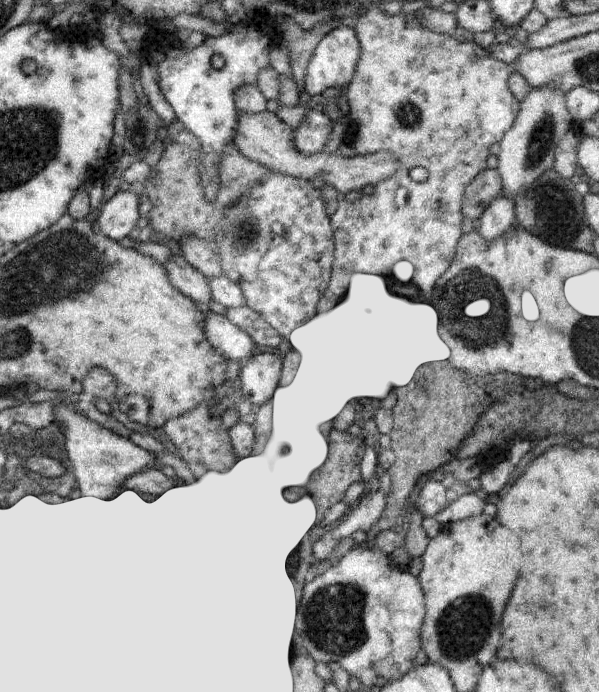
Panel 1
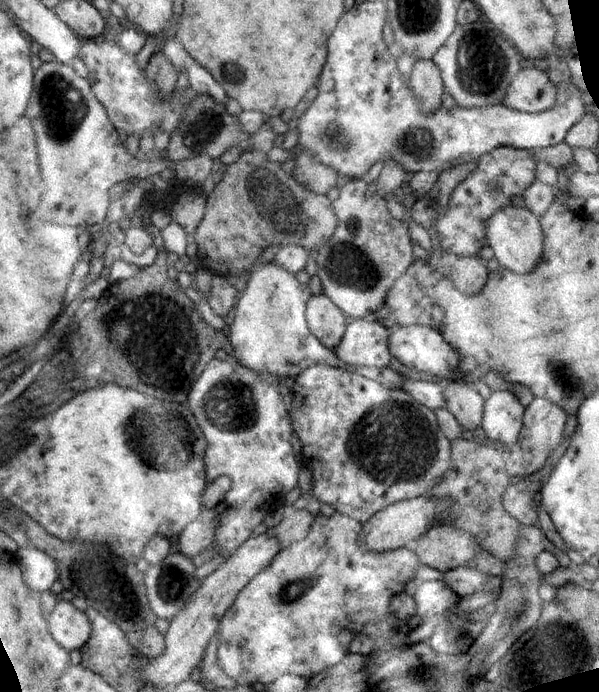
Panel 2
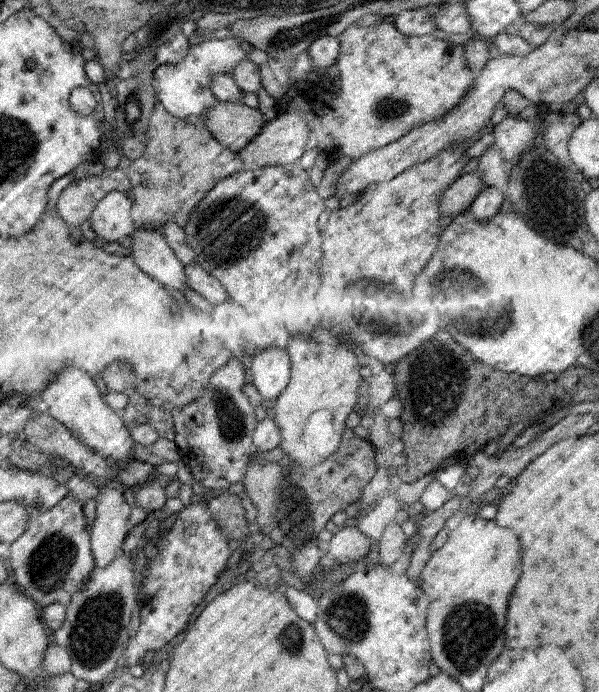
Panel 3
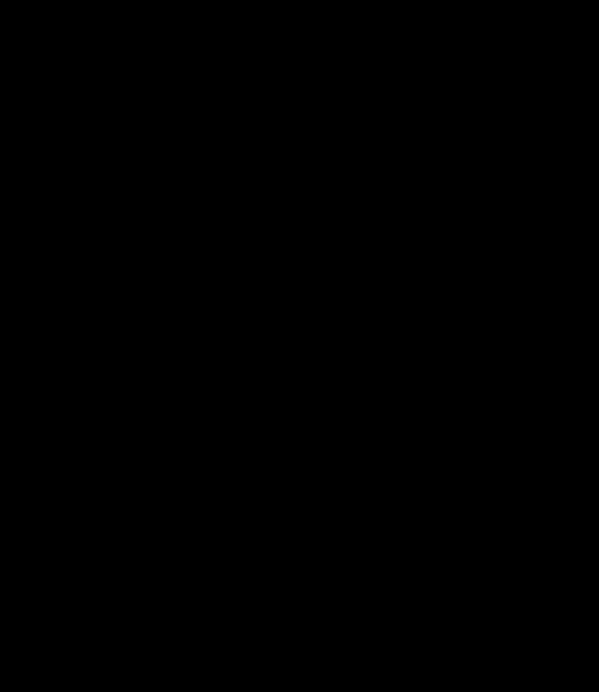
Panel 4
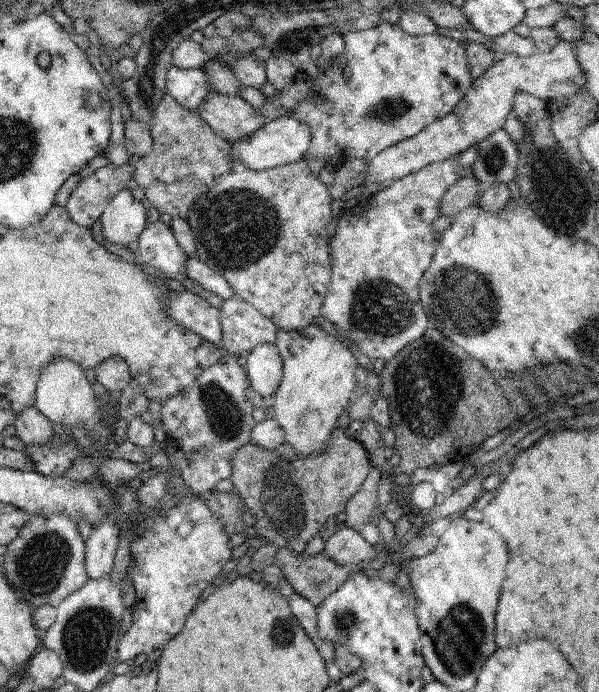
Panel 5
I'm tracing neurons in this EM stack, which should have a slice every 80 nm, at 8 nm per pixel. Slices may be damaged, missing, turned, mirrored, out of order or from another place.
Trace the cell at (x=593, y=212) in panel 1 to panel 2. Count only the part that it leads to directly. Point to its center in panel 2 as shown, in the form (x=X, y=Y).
(x=38, y=571)

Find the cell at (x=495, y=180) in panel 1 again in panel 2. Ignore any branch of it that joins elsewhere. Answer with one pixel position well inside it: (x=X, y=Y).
(x=194, y=539)

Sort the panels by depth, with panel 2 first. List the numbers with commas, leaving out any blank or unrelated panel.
2, 5, 3, 1

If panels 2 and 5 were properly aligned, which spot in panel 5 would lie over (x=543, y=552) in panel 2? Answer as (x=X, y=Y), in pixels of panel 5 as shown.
(x=126, y=78)

